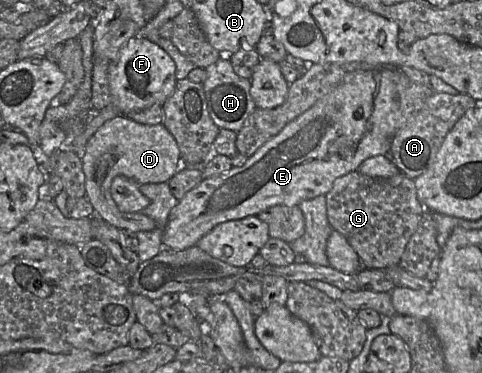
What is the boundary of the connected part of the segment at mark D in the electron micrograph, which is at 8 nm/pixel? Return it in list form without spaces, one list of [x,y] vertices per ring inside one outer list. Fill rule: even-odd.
[[[125,115],[110,119],[95,132],[85,146],[82,162],[86,197],[96,215],[121,230],[134,233],[156,229],[155,221],[140,212],[121,211],[111,195],[112,181],[123,175],[139,184],[168,182],[182,166],[178,144],[164,124],[146,125]]]

